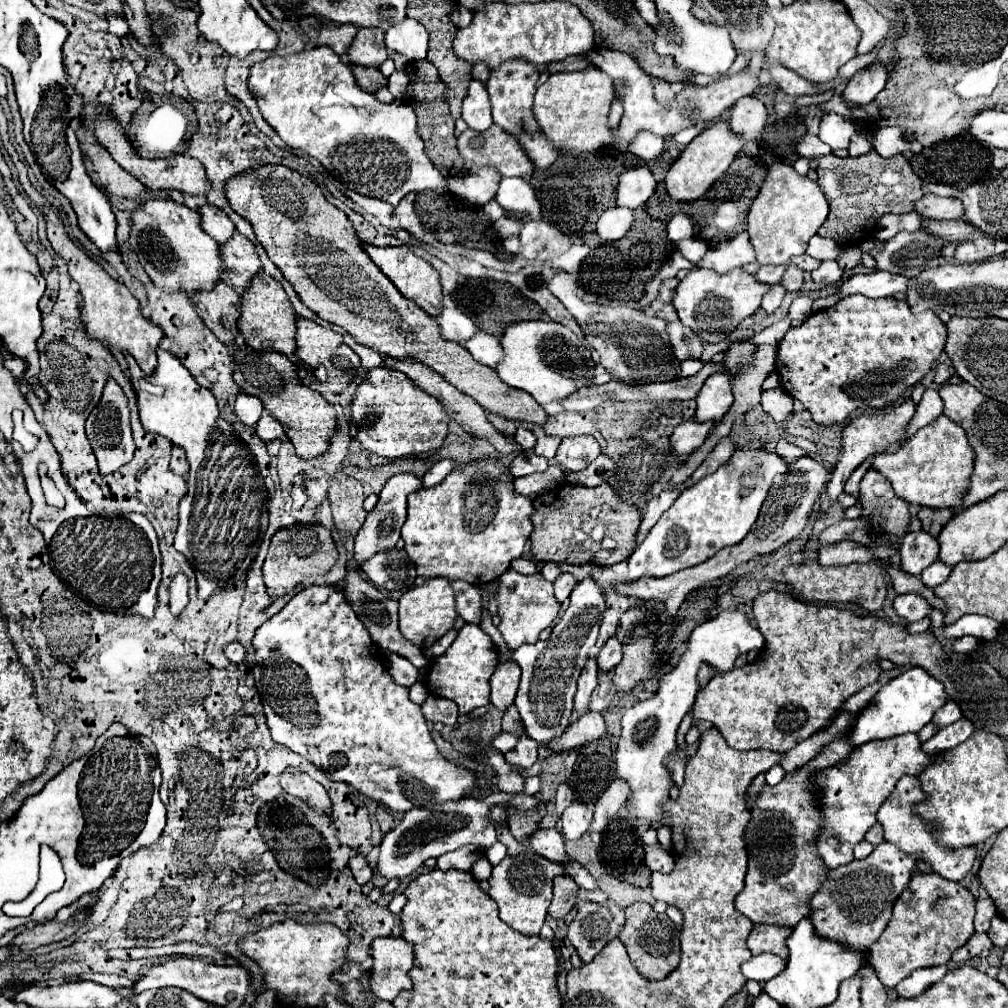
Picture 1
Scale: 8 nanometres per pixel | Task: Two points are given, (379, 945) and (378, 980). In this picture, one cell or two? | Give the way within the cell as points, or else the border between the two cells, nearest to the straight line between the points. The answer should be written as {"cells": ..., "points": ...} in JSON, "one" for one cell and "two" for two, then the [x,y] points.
{"cells":"one","points":[[380,963]]}

